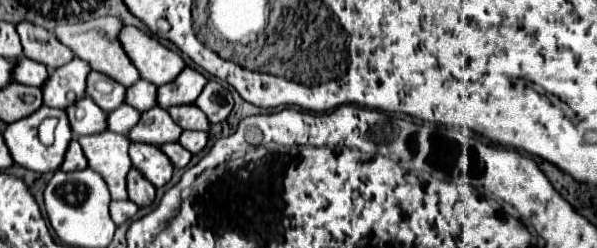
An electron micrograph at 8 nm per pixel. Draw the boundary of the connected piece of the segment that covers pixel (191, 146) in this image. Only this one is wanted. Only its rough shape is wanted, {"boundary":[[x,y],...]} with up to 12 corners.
{"boundary":[[183,132],[179,144],[197,154],[207,144],[207,132]]}

